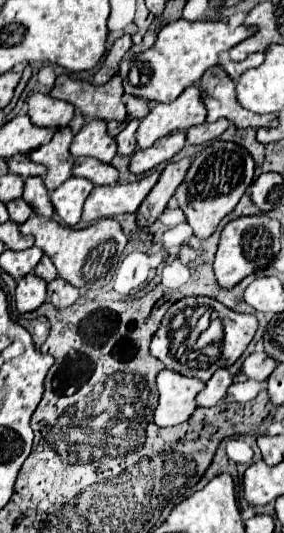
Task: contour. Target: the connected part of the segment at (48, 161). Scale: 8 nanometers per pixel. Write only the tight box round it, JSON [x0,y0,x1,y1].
[28,127,74,191]

